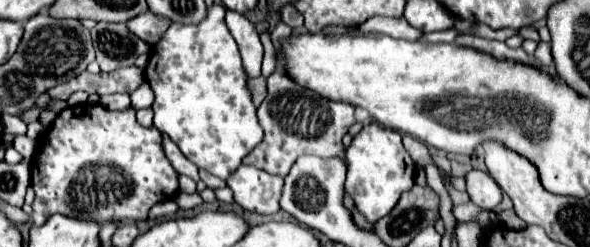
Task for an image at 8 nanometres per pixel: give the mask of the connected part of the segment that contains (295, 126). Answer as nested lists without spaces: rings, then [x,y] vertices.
[[[277,69],[267,79],[267,87],[269,93],[261,107],[257,109],[257,117],[263,125],[265,139],[261,141],[261,145],[257,145],[257,149],[253,149],[253,153],[245,157],[247,165],[263,169],[271,175],[285,177],[295,159],[301,155],[317,155],[323,159],[329,157],[345,159],[345,147],[341,139],[355,123],[355,109],[351,105],[325,101],[325,97],[317,97],[317,93],[309,93],[307,89],[297,87],[297,83],[285,77],[281,69]]]

